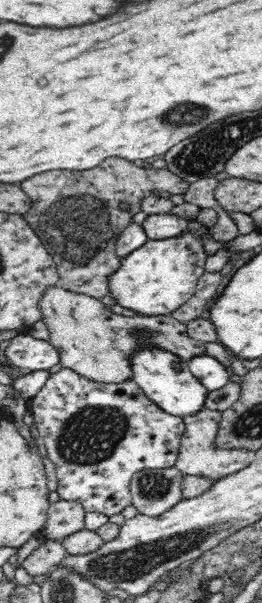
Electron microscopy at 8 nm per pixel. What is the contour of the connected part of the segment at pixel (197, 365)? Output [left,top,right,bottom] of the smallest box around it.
[186,351,230,389]

